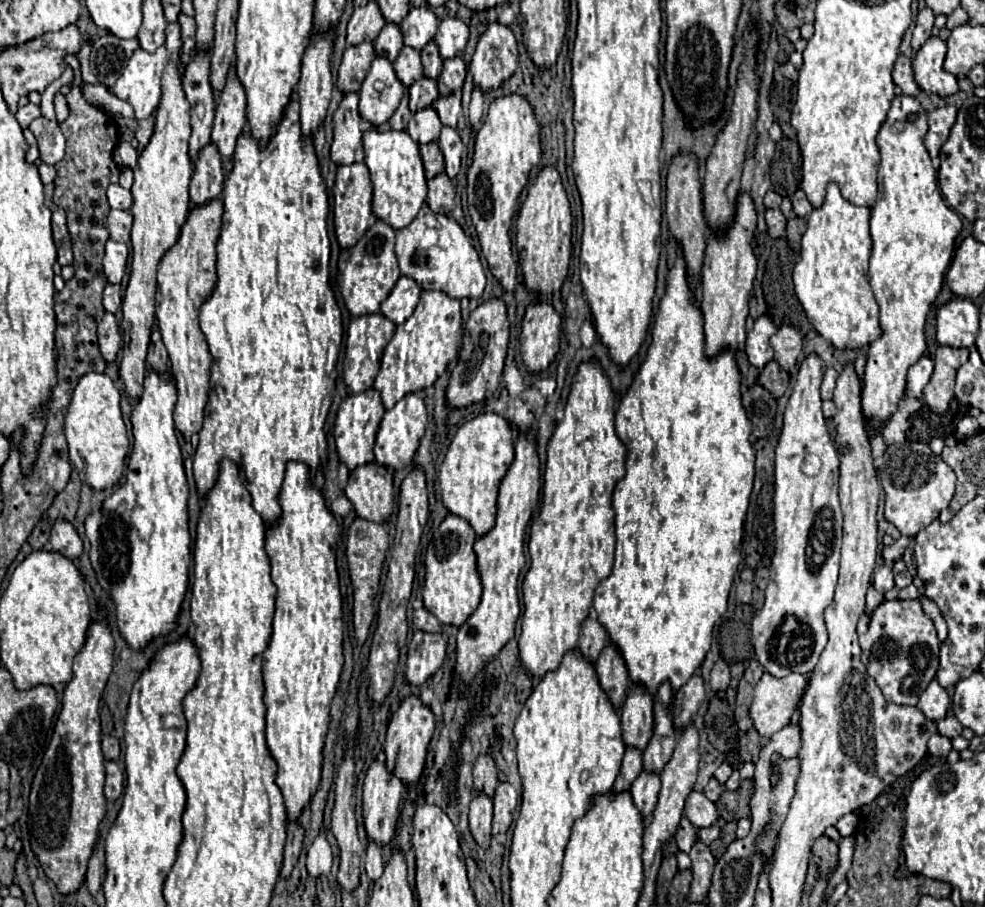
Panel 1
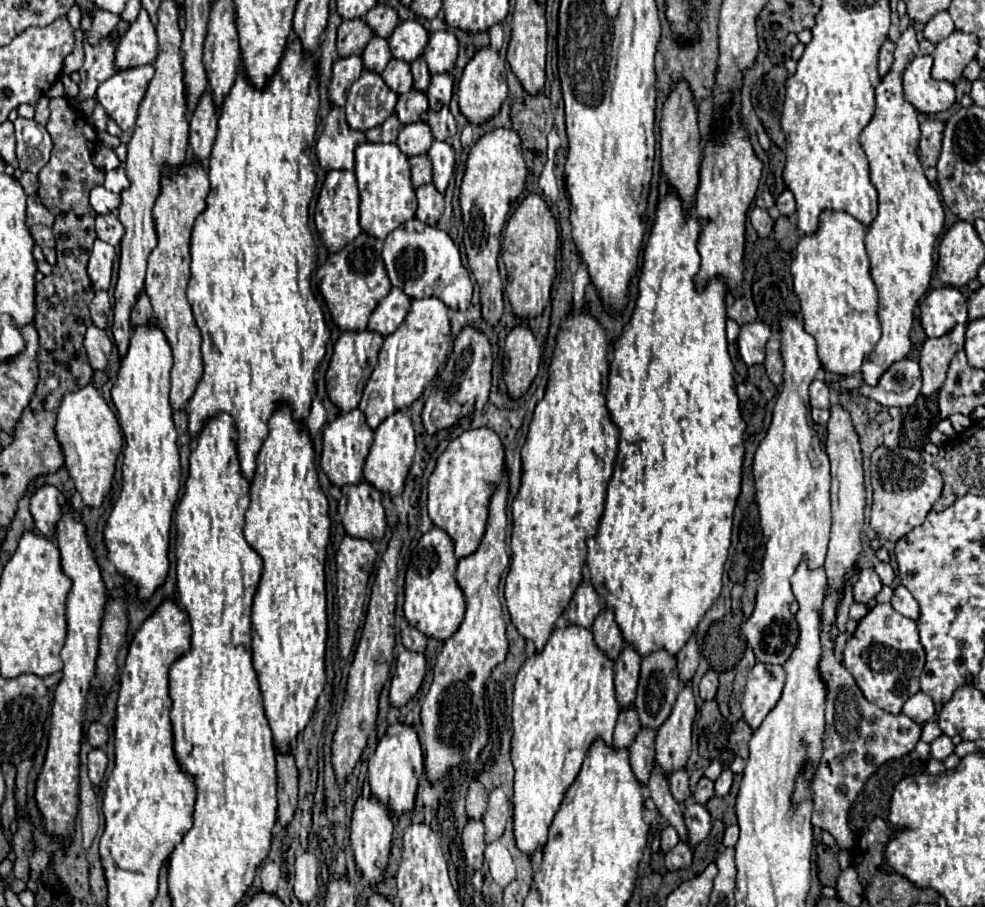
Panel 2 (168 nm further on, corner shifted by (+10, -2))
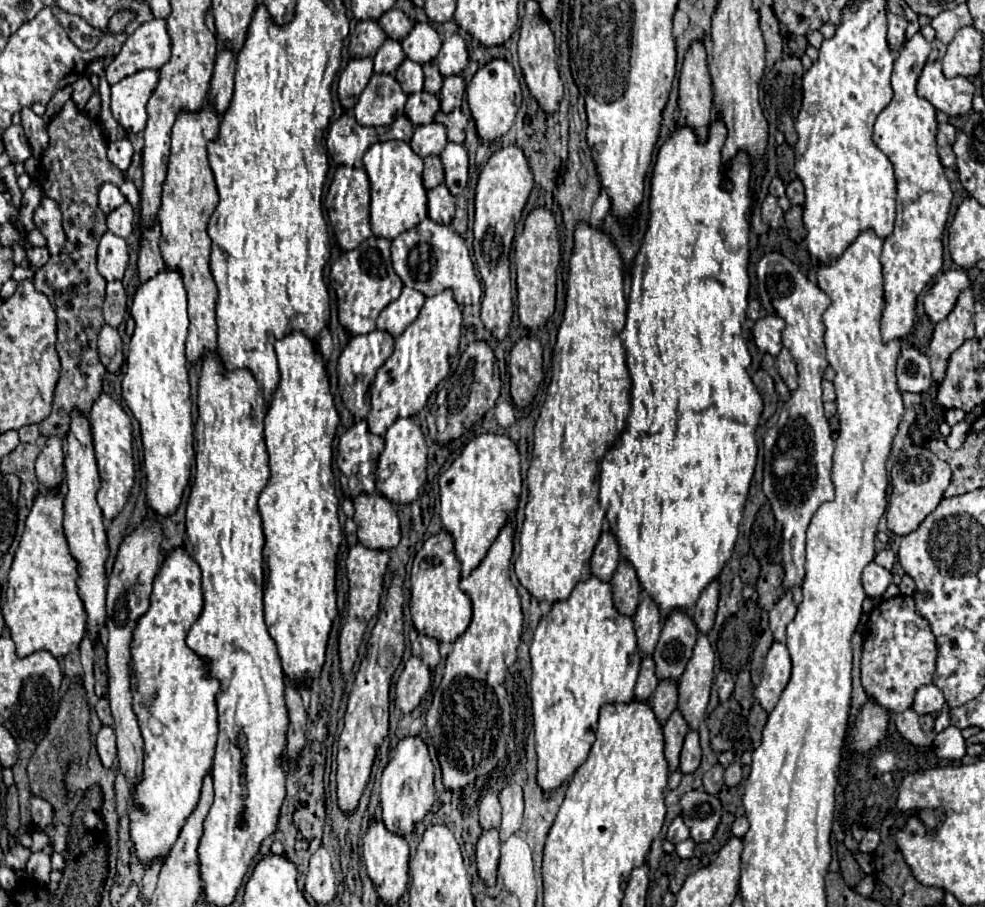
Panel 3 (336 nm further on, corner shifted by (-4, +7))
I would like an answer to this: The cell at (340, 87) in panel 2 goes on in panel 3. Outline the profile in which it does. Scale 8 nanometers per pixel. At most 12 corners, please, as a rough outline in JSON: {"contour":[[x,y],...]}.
{"contour":[[371,58],[351,60],[339,76],[339,102],[351,112],[373,74]]}

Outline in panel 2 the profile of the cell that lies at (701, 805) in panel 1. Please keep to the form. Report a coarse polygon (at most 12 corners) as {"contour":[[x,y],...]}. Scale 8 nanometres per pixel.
{"contour":[[687,773],[669,777],[673,799],[683,805],[691,795]]}

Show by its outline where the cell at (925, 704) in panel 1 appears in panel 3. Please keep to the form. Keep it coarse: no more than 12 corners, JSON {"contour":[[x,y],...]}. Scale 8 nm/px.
{"contour":[[935,684],[917,690],[913,710],[935,714],[943,708],[943,692]]}

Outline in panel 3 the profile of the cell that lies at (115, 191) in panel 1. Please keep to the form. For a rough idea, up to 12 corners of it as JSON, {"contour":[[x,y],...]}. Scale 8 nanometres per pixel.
{"contour":[[115,184],[99,190],[99,208],[111,214],[125,202]]}

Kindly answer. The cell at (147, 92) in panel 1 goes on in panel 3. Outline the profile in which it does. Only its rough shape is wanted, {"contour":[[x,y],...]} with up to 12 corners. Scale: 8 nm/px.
{"contour":[[157,70],[111,86],[111,114],[125,130],[145,130]]}

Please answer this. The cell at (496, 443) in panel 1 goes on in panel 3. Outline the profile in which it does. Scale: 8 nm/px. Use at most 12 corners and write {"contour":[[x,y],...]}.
{"contour":[[481,434],[439,476],[461,576],[517,510],[519,452]]}

